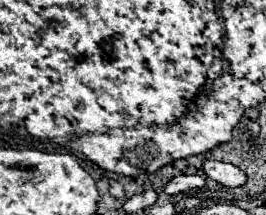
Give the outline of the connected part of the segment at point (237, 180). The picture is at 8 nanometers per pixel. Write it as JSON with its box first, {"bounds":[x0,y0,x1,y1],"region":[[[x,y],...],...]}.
{"bounds":[204,159,246,187],"region":[[[214,159],[204,161],[204,173],[222,183],[224,187],[240,187],[246,183],[246,173],[240,167],[224,161],[214,161]]]}

